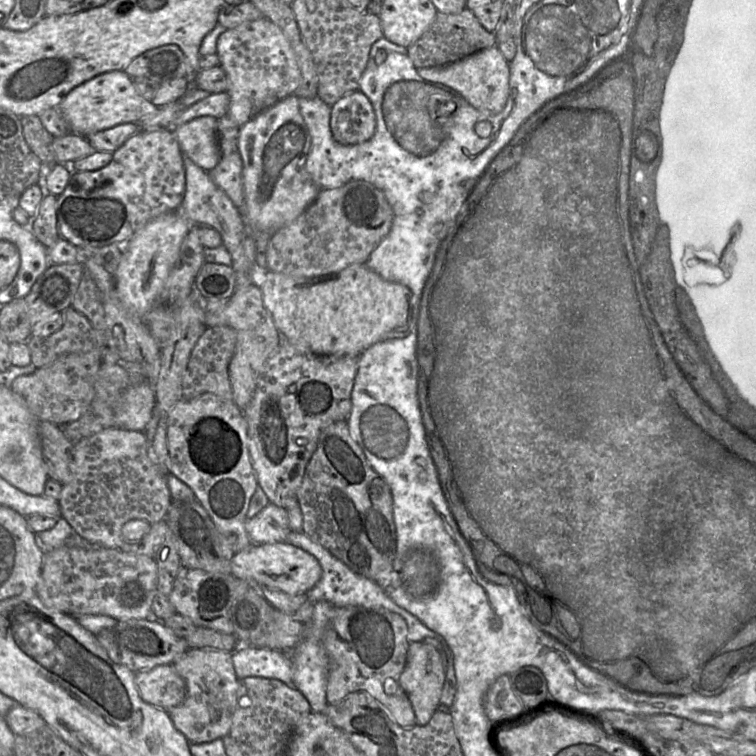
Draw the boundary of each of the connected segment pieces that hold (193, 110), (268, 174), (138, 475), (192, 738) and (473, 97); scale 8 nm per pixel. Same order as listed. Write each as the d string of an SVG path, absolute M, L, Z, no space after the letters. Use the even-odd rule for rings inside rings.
M226 92L211 94L208 97L185 108L182 113L171 123L169 131L173 131L178 126L193 119L213 116L220 118L227 114L230 104L229 96Z
M288 96L240 127L237 147L242 158L244 204L241 214L247 234L270 233L296 220L321 190L304 169L311 136L299 111L299 97Z
M116 426L103 429L74 443L71 460L71 479L62 485L58 499L61 518L65 519L78 535L95 547L117 549L127 553L153 556L170 532L165 520L172 498L167 484L170 473L154 464L148 456L148 441L142 431L125 430ZM131 520L144 520L153 524L139 541L125 542L121 530Z
M189 649L173 665L186 683L184 702L171 709L169 716L190 744L201 744L223 738L232 724L239 679L232 661L233 652L214 649Z
M498 44L454 63L418 69L418 74L429 82L453 89L471 106L490 114L498 114L504 109L510 93L509 62L504 58Z

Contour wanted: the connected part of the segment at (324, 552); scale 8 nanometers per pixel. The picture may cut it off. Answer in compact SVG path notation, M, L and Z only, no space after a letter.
M291 531L285 542L313 555L321 566L322 576L320 580L310 591L305 594L312 604L318 601L326 601L334 607L356 606L373 609L386 609L400 615L405 620L408 627L407 639L410 643L422 642L427 637L439 638L442 642L443 650L448 650L453 659L452 651L446 642L435 632L426 627L417 617L399 607L376 582L350 570L342 561L334 557L327 549L301 532Z

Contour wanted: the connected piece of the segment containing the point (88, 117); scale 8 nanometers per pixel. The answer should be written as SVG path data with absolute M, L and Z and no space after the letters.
M115 70L97 75L72 89L58 109L71 132L87 137L119 124L137 123L156 112L158 107L138 94L132 77L124 71Z

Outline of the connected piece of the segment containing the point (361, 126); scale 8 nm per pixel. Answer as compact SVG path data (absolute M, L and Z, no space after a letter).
M359 90L346 94L331 106L331 132L342 145L356 145L370 140L376 125L372 103Z

